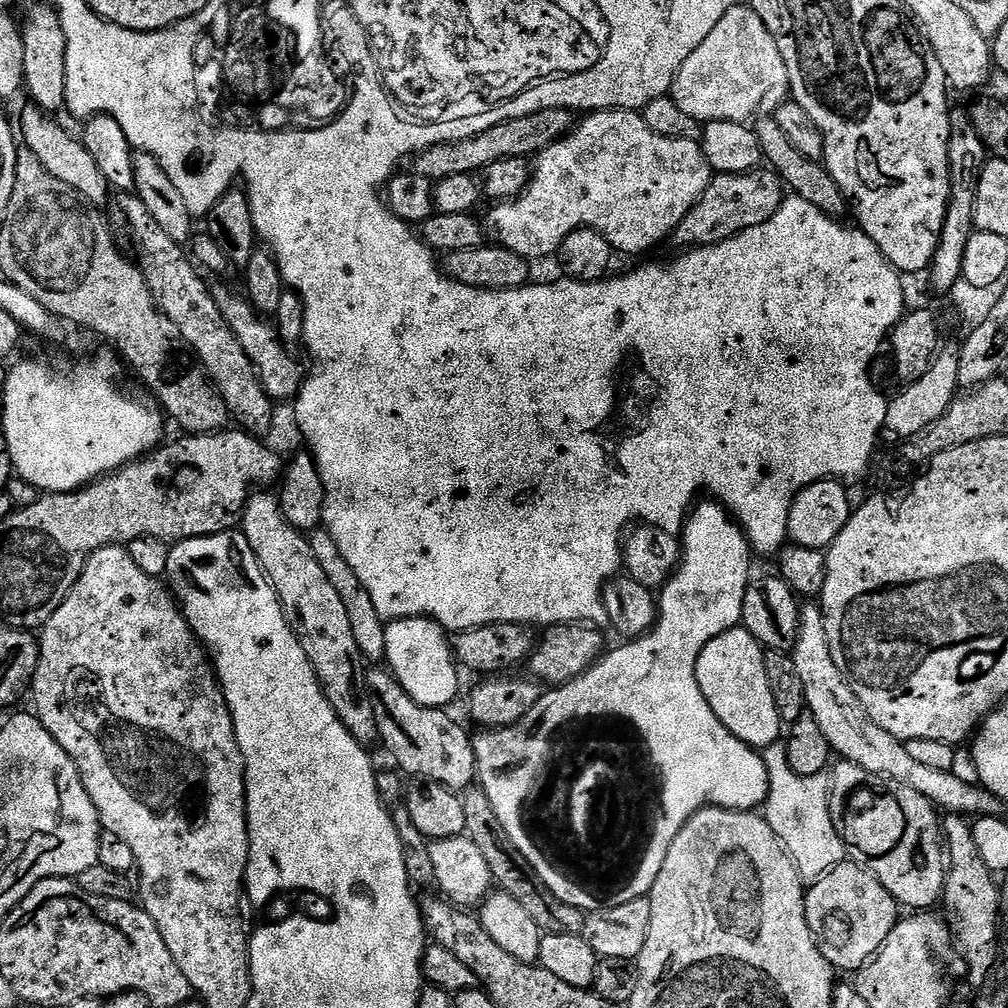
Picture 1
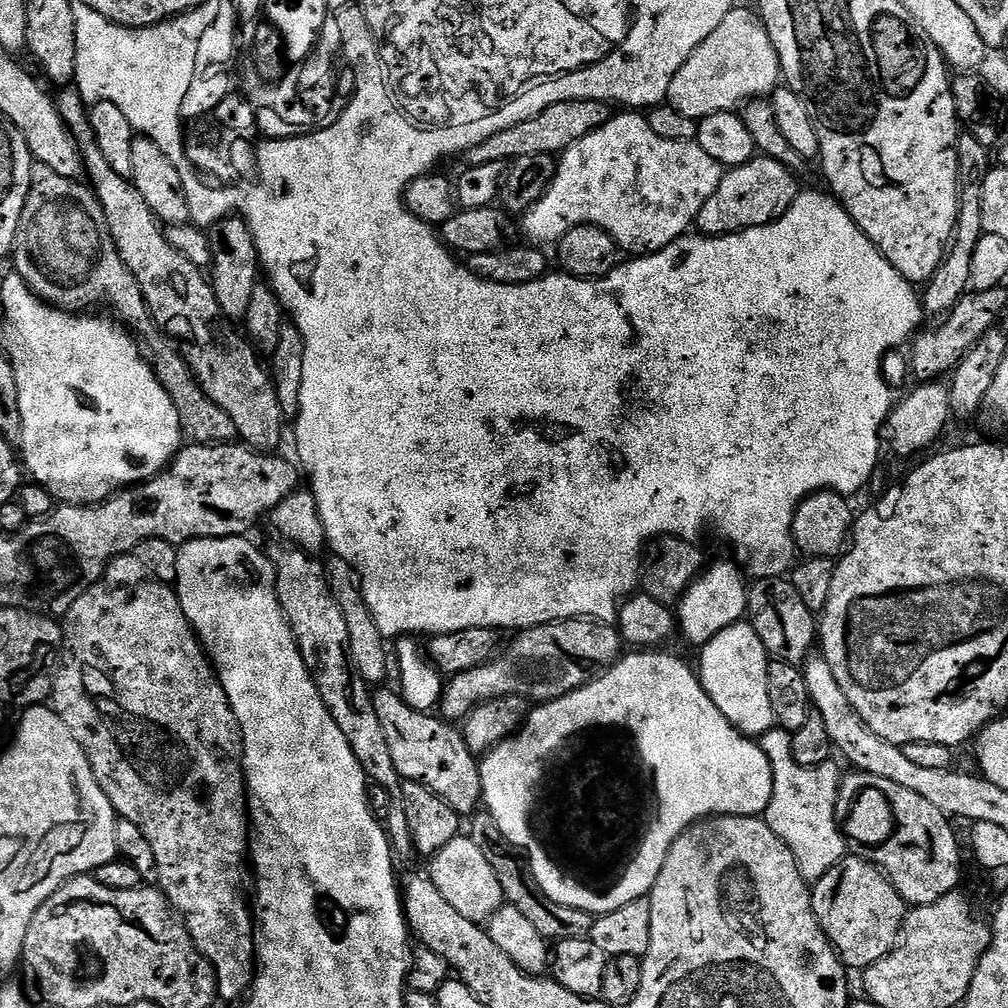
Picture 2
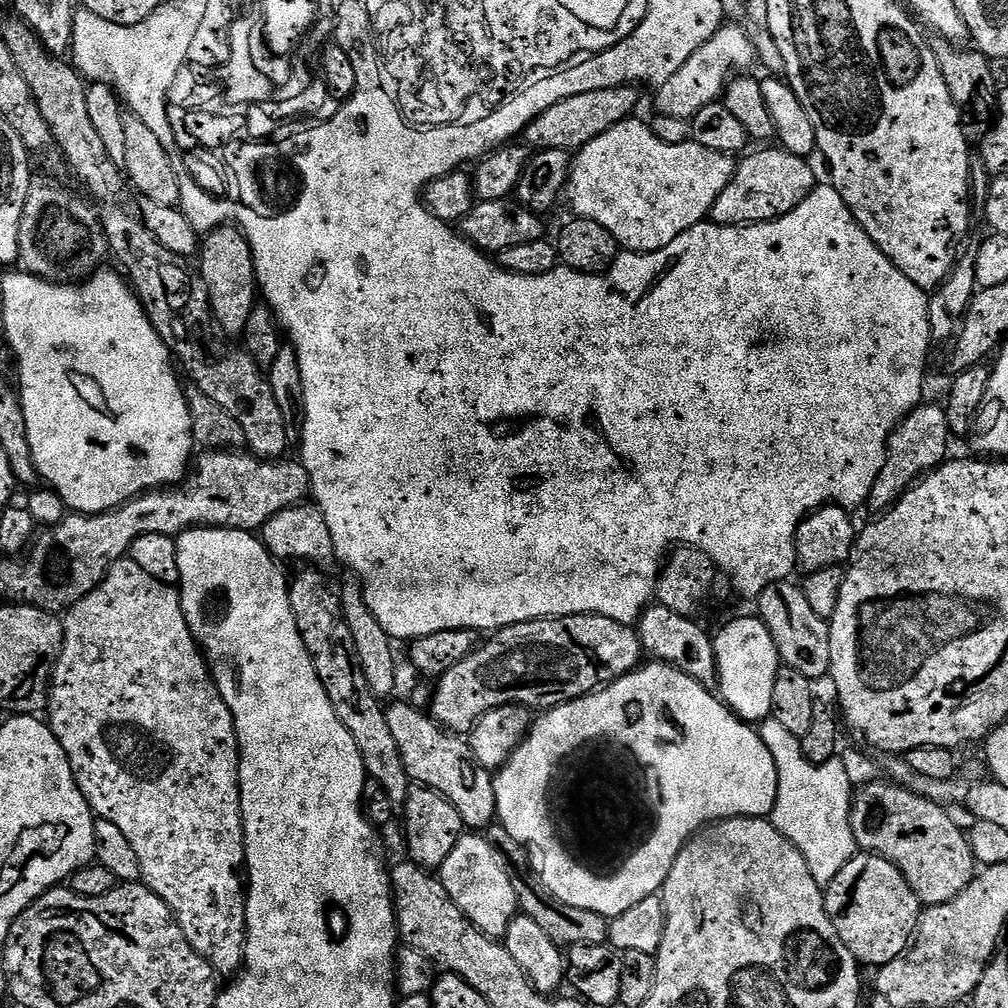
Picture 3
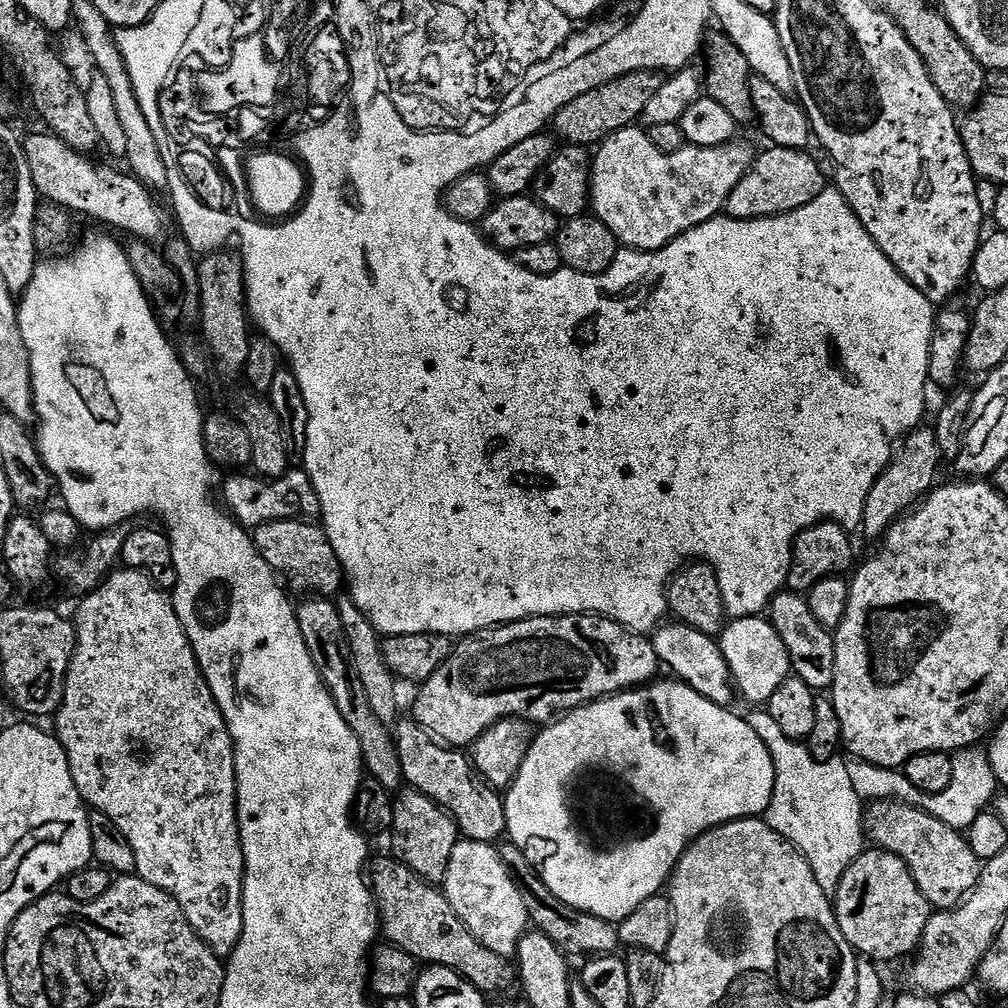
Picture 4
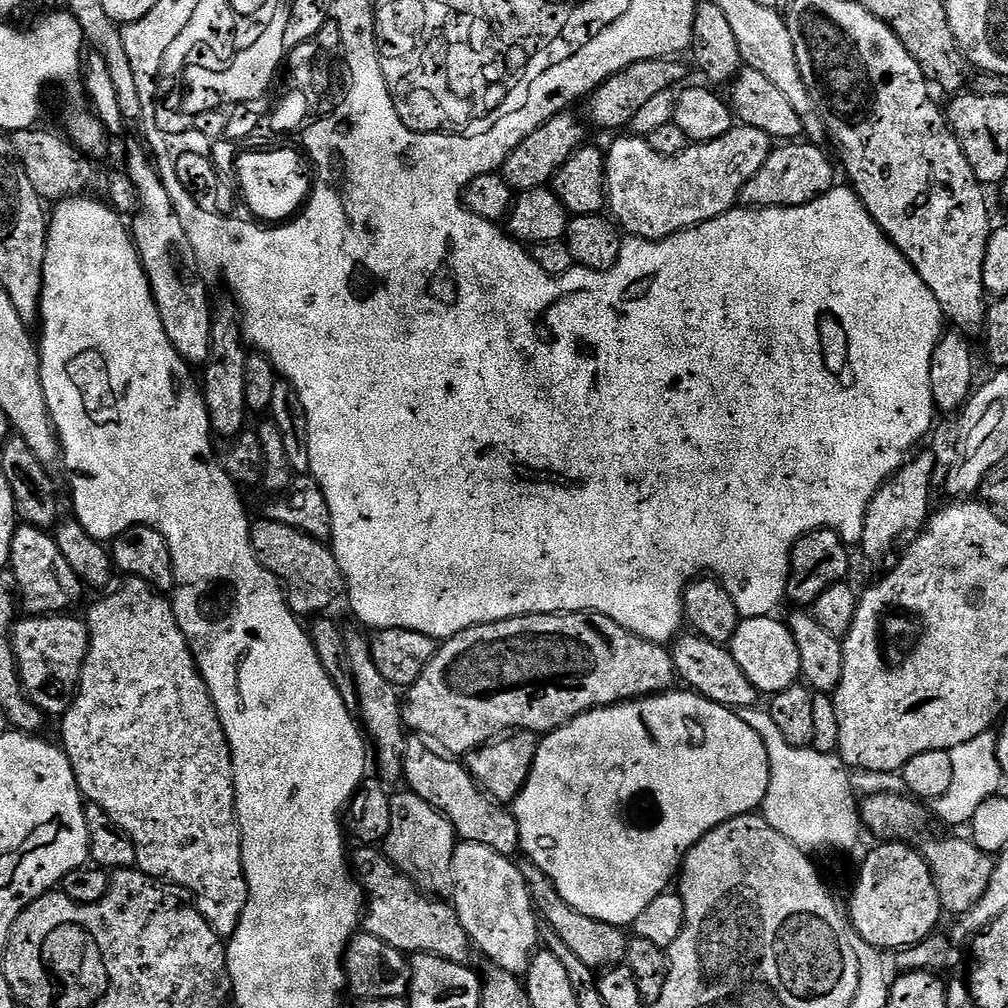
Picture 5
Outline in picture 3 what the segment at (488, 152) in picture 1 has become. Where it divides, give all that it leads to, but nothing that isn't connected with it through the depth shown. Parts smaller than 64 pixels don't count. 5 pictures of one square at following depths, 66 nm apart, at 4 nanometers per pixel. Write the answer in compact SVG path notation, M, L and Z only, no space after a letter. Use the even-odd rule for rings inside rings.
M636 86L611 88L610 90L590 90L590 94L574 94L574 98L562 98L549 103L548 109L533 117L523 134L525 143L536 150L557 148L575 153L585 148L598 134L606 134L610 126L629 119L640 100L641 89Z

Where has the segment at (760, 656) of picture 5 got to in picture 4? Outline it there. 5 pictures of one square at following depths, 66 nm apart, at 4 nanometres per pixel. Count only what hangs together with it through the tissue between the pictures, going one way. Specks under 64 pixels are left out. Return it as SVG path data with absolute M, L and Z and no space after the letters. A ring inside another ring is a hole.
M763 615L738 616L729 619L718 637L722 654L728 663L735 691L740 692L752 706L767 705L785 678L792 672L790 654L786 654L786 642L774 630L772 621Z

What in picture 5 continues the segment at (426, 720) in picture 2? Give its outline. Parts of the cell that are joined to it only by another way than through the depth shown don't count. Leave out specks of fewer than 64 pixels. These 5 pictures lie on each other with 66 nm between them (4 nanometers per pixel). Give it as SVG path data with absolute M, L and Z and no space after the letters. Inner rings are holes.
M409 739L404 746L403 783L408 783L405 785L411 792L418 794L426 802L430 802L430 806L434 806L434 810L442 813L452 823L457 837L463 843L490 846L490 850L494 850L498 854L509 858L515 857L515 852L521 851L520 831L515 815L500 801L493 800L476 783L467 767L461 761L460 764L456 761L459 759L441 754L435 747L425 743L423 739L412 739Z

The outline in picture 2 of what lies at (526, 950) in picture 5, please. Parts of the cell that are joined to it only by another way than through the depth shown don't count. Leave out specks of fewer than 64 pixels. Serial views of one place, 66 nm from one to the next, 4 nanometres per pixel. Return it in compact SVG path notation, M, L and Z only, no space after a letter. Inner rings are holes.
M461 834L451 840L431 861L433 864L432 868L430 867L430 875L438 890L442 890L442 894L450 902L450 906L454 906L464 918L483 925L505 907L506 899L500 875L492 864L492 857L475 839L473 840L467 834Z

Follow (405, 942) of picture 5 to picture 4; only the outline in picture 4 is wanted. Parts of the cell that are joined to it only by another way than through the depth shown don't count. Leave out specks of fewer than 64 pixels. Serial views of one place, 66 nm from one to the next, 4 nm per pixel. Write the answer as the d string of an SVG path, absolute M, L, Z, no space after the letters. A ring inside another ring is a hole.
M391 855L375 860L370 864L370 887L380 917L380 932L387 943L406 950L421 965L437 964L454 970L485 994L504 992L517 983L517 969L505 957L494 954L494 950L486 950L486 946L466 930L462 918L454 914L454 906L450 906L437 885L421 880Z

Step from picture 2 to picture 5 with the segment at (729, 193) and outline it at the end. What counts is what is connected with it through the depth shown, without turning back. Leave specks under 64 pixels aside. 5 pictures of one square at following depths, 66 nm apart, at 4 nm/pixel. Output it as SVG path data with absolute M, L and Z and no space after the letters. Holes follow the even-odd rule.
M784 142L769 151L766 162L746 186L742 186L739 203L746 208L793 208L810 203L826 194L837 183L836 172L826 153L816 142Z

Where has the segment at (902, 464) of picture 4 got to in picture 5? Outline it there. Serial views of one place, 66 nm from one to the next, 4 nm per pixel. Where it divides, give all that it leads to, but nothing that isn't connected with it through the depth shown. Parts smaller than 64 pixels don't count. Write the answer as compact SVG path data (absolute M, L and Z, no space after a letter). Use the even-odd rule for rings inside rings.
M931 451L919 452L905 460L903 466L880 485L874 498L870 498L866 506L866 518L862 522L862 538L858 545L859 551L864 551L866 555L886 555L895 546L896 540L902 539L903 536L911 537L928 523L930 509L933 507L934 458Z

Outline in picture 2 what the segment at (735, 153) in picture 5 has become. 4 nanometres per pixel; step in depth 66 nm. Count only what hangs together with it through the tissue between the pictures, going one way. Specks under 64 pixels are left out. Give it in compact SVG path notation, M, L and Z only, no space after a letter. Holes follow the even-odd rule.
M624 110L613 114L606 123L598 126L566 151L559 153L556 170L547 188L523 213L524 232L529 241L540 246L555 245L574 226L593 224L606 230L616 240L617 249L624 248L633 257L660 252L679 240L695 225L706 198L718 190L725 174L720 164L695 140L671 140L660 138L650 130L647 115L636 110Z

